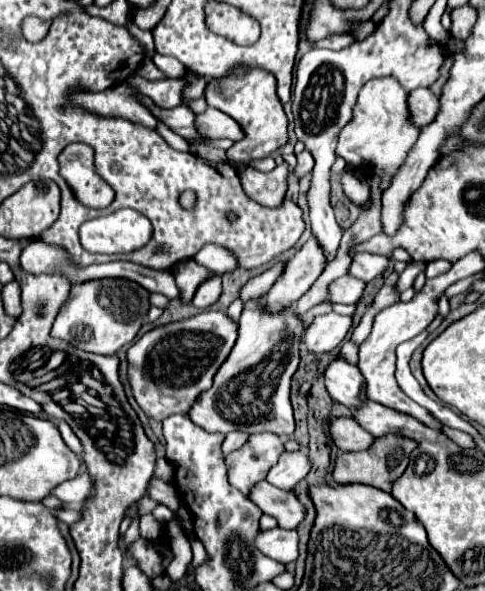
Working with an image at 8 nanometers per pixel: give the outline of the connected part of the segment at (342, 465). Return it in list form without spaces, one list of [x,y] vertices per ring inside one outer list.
[[[387,433],[381,437],[375,437],[373,445],[365,451],[345,451],[335,457],[335,469],[333,469],[333,479],[335,483],[363,483],[371,485],[383,491],[391,491],[391,483],[401,477],[401,473],[409,465],[409,455],[411,451],[417,449],[417,441],[397,435],[397,433]]]

